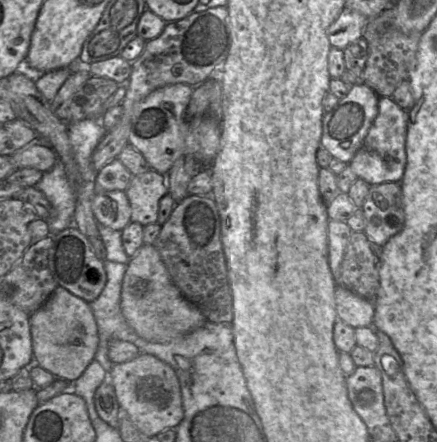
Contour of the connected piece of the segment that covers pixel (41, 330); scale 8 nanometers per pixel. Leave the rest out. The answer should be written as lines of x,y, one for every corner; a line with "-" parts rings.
61,286
30,315
30,330
34,362
56,378
73,382
94,360
99,335
92,309
88,302

